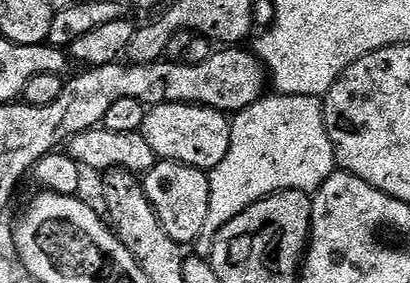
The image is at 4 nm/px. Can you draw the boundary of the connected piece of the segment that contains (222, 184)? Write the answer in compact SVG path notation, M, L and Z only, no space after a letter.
M265 95L235 114L231 123L230 151L226 151L226 159L208 173L210 209L206 211L204 232L194 245L195 252L204 259L211 258L212 240L215 237L217 240L224 225L246 211L246 207L287 189L315 194L320 184L338 169L336 152L326 131L321 98Z

